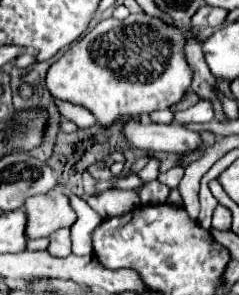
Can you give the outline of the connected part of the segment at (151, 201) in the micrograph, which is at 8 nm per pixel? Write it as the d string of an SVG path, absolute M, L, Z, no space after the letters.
M152 181L148 185L142 185L142 187L134 189L134 191L140 195L142 205L160 205L160 203L166 203L170 187L162 185L160 181Z

